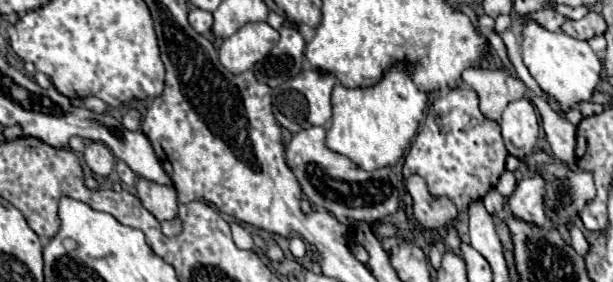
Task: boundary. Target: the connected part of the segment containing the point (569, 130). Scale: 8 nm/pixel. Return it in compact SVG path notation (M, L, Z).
M532 95L530 101L536 105L540 117L542 117L542 127L546 131L546 139L554 151L554 155L570 165L576 157L574 157L574 149L576 149L576 127L572 123L568 123L564 117L560 117L556 111L550 109L550 105L538 97Z

